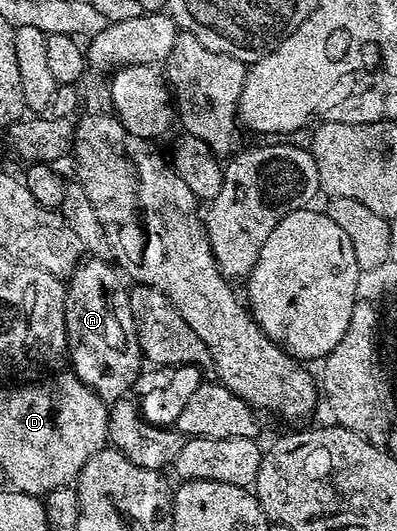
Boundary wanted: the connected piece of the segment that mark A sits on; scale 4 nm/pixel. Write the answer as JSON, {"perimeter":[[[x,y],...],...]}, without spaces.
{"perimeter":[[[86,259],[74,268],[65,286],[69,368],[103,401],[123,400],[144,369],[142,348],[123,274],[109,261]]]}

